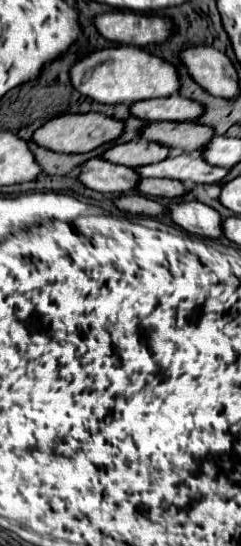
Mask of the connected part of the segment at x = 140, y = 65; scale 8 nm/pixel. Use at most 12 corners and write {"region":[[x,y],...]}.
{"region":[[108,47],[70,69],[76,91],[130,105],[180,91],[170,61]]}

